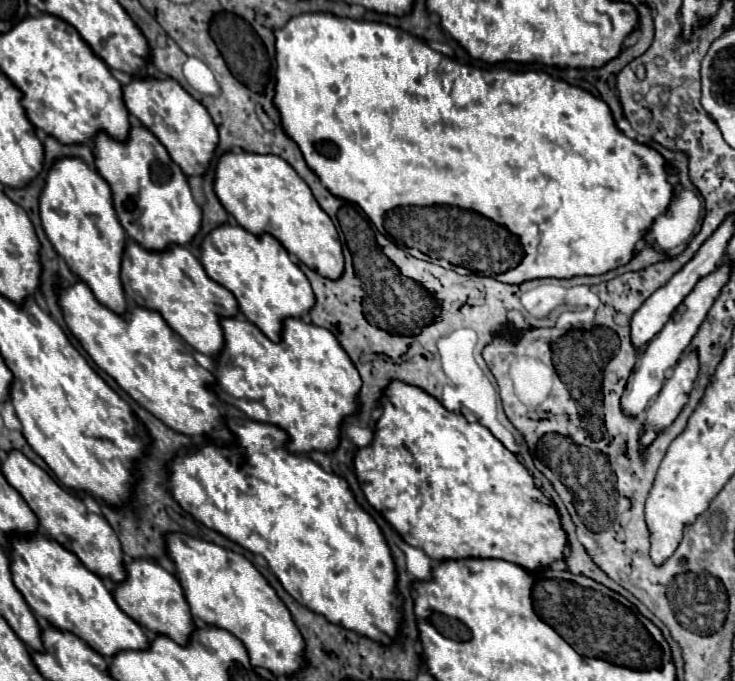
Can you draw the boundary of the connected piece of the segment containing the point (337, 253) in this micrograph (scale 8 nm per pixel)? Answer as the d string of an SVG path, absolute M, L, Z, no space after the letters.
M225 153L215 171L215 193L227 213L249 233L273 235L291 255L321 277L339 279L345 269L339 233L329 215L319 207L307 183L277 155Z

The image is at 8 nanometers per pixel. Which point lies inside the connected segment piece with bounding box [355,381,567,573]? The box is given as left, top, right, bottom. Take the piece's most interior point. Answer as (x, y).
(449, 487)

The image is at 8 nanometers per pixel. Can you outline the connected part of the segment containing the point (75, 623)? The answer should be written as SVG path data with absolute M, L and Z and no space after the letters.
M41 533L29 537L15 535L9 553L13 559L13 583L37 617L45 619L59 631L73 633L103 657L113 657L127 649L149 649L149 639L141 625L119 609L103 579L91 573L75 553L63 549L57 541L51 541Z

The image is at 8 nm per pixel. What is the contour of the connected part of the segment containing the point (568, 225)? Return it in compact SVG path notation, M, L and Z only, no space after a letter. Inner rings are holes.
M303 13L303 15L297 15L297 17L293 17L283 29L277 29L277 31L275 31L275 39L277 39L277 41L275 41L275 45L277 45L275 105L279 105L279 113L281 113L281 117L283 117L283 129L285 129L285 133L299 145L299 149L301 149L301 153L303 153L307 165L311 167L311 171L317 173L317 177L323 181L323 185L327 185L327 189L331 189L331 193L335 193L335 197L343 197L343 199L347 199L347 201L357 203L357 205L365 211L365 215L371 219L371 223L373 223L381 233L389 233L389 235L395 239L395 243L397 243L399 247L403 247L403 249L415 247L415 249L419 249L421 253L425 253L431 263L441 265L441 267L445 267L445 269L453 269L453 271L457 271L459 275L475 273L475 275L495 277L495 275L501 273L501 275L499 275L499 281L501 281L501 283L521 284L523 281L539 279L539 277L569 279L569 277L575 277L575 275L601 275L601 273L607 273L607 271L611 271L611 269L617 269L617 267L621 267L621 265L627 265L627 263L633 259L633 255L635 255L635 243L645 237L645 233L653 227L655 217L657 217L657 215L663 215L663 213L667 211L671 199L675 197L675 185L671 185L671 183L667 181L667 175L671 173L671 167L667 167L667 161L661 157L661 153L657 153L657 151L655 151L653 147L649 147L649 145L643 145L643 143L637 143L637 141L629 139L623 131L619 131L617 125L615 125L615 121L613 121L611 109L609 109L609 105L607 105L603 99L593 97L589 91L583 91L581 87L569 85L569 83L565 83L565 81L561 81L561 79L553 79L551 75L543 73L543 71L537 71L537 73L535 73L535 71L529 71L529 73L511 73L511 71L501 71L501 69L487 71L487 69L477 69L477 67L461 65L461 63L457 63L457 61L453 61L453 59L449 59L449 57L445 57L445 55L433 51L429 45L425 45L425 43L419 41L417 37L409 35L407 31L401 31L401 29L391 27L391 25L385 25L385 23L369 23L369 21L353 21L353 19L345 19L345 17L335 17L335 15L331 15L331 13ZM407 205L415 205L415 207L419 207L419 205L433 205L433 207L395 209L395 207L407 207Z

